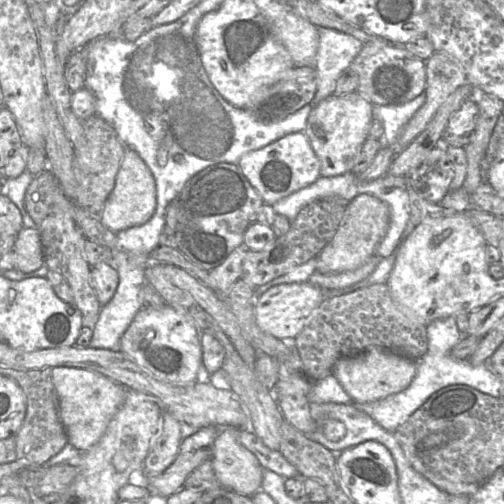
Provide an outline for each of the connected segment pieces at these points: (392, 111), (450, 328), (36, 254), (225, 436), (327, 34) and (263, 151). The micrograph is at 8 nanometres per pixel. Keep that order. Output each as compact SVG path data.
M425 92L403 104L373 105L373 119L379 120L384 128L382 145L393 146L402 128L413 117L426 100Z
M454 317L431 321L427 325L428 348L419 360L417 372L411 384L405 390L384 399L367 403L354 403L354 405L368 414L384 429L393 432L432 394L449 385L467 385L492 397L502 397L501 378L491 369L488 363L473 366L469 359L456 359L452 356L452 349L461 340L462 336Z
M24 227L15 236L16 269L23 273L36 271L45 265L41 234L37 228Z
M220 427L220 433L211 445L210 461L221 487L243 496L252 496L262 483L262 466L255 455L245 448L235 436L244 428Z
M318 27L318 34L319 45L314 64L317 90L310 102L312 109L332 95L338 77L349 68L363 47L357 38L335 29Z
M294 132L267 146L243 154L237 163L264 203L273 205L280 199L309 186L320 174L320 160L304 132Z

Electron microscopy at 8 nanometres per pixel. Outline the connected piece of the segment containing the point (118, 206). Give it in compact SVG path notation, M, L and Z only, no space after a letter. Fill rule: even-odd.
M126 148L115 186L104 204L100 220L108 229L117 233L144 224L152 217L155 208L156 186L153 174L135 150Z

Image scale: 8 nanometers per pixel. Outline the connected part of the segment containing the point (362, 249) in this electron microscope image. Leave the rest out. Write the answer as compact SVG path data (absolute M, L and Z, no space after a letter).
M362 193L347 206L341 224L325 247L316 255L316 271L334 273L354 270L375 255L376 249L384 237L390 220L387 203L379 198Z

